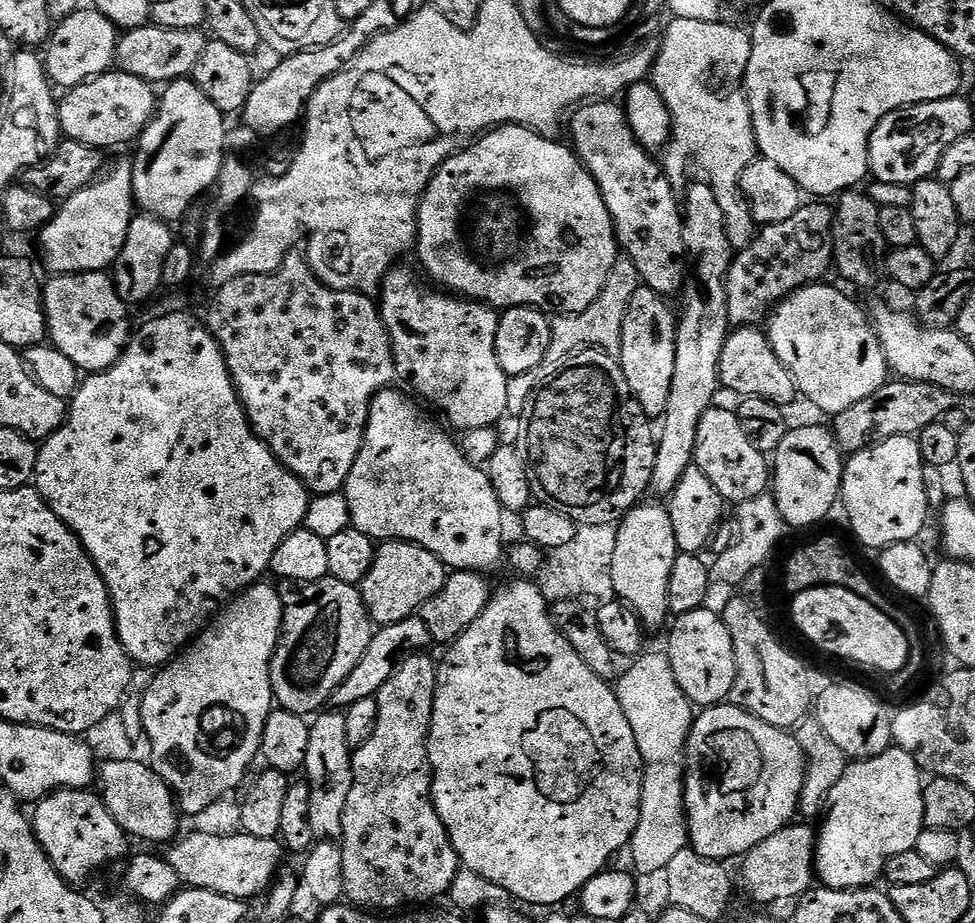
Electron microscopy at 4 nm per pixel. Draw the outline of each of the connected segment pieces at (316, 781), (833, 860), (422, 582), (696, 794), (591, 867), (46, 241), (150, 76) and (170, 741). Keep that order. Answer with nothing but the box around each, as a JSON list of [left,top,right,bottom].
[[302,711,354,838],[815,747,925,888],[359,540,449,625],[684,702,806,862],[432,578,644,904],[40,164,134,273],[115,26,209,86],[141,582,284,818]]

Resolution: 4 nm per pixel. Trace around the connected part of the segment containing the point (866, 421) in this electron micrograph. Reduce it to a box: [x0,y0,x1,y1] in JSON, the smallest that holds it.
[831,378,958,453]

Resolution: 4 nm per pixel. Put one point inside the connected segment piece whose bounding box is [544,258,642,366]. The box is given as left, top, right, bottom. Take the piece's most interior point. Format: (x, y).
(599, 326)

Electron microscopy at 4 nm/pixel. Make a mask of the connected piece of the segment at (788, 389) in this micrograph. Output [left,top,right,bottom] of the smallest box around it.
[718,326,798,406]

